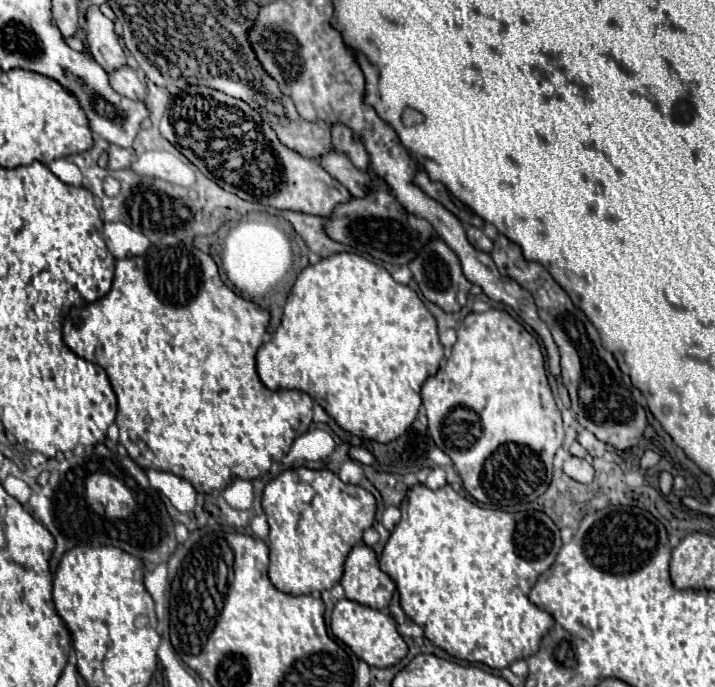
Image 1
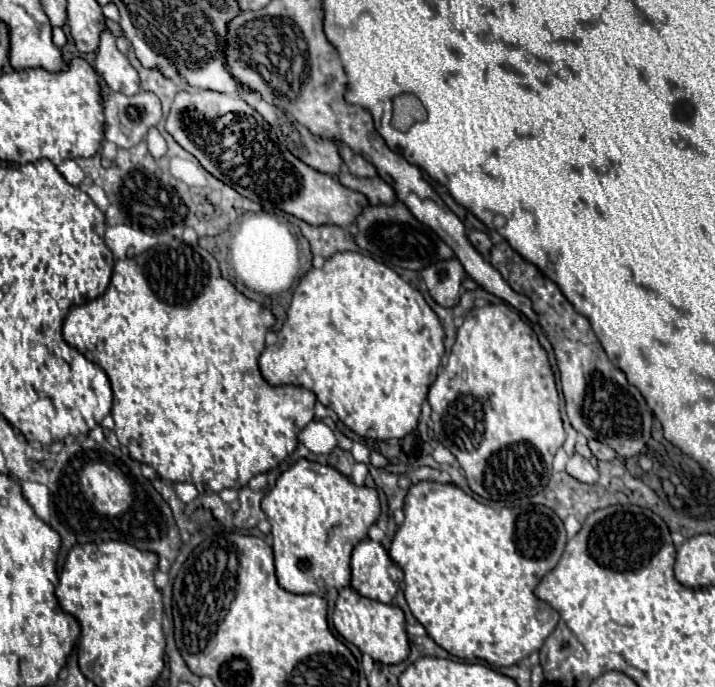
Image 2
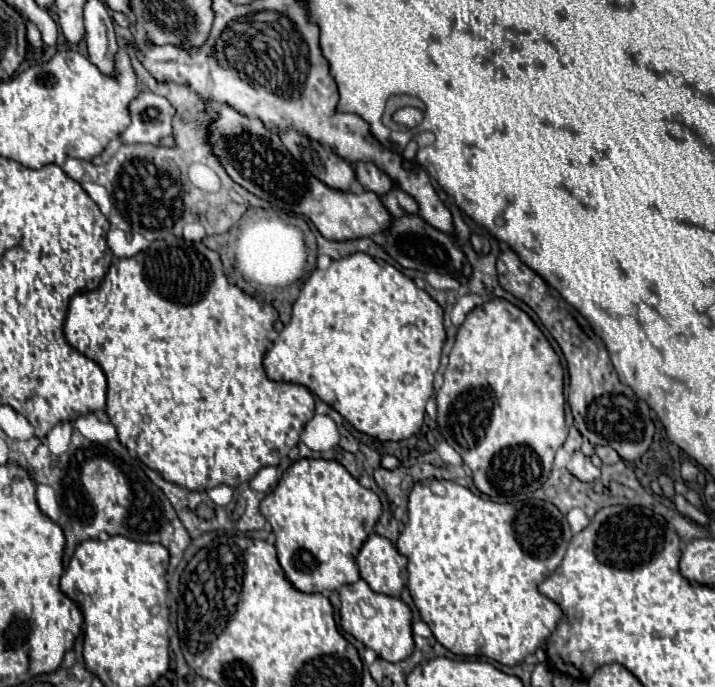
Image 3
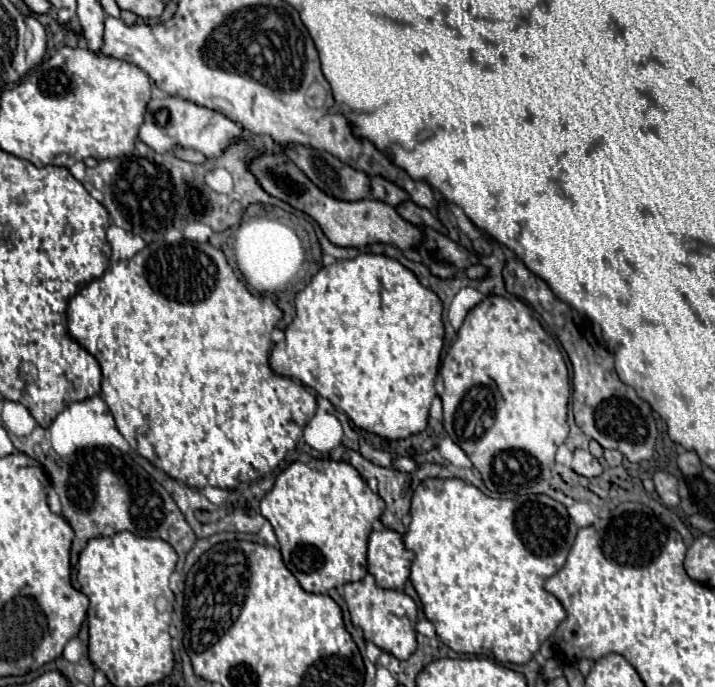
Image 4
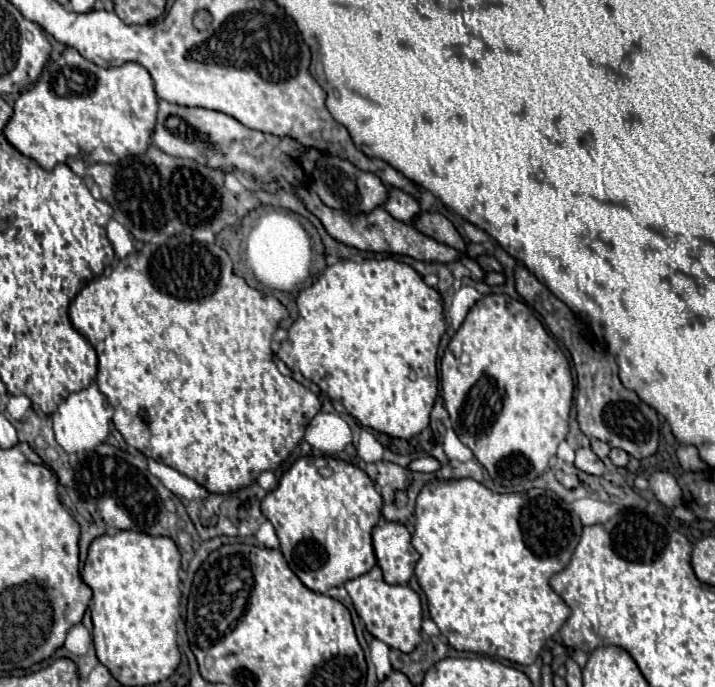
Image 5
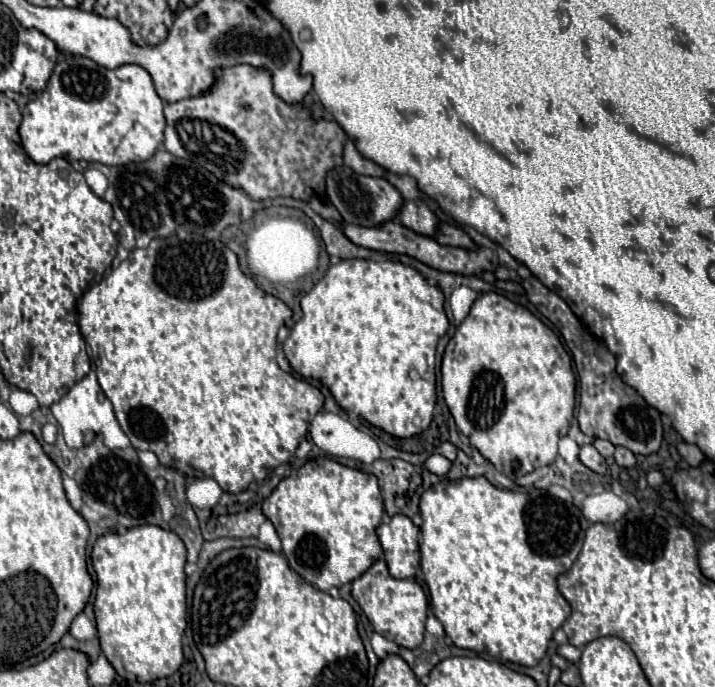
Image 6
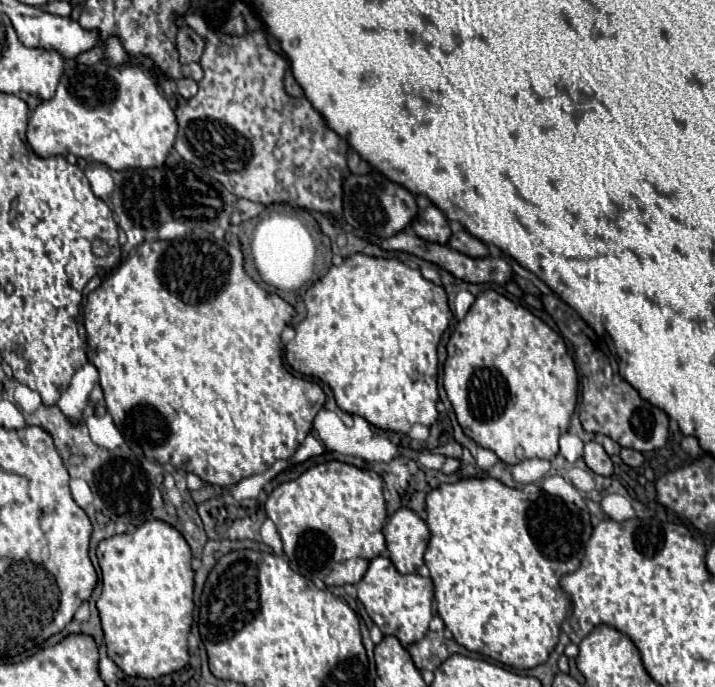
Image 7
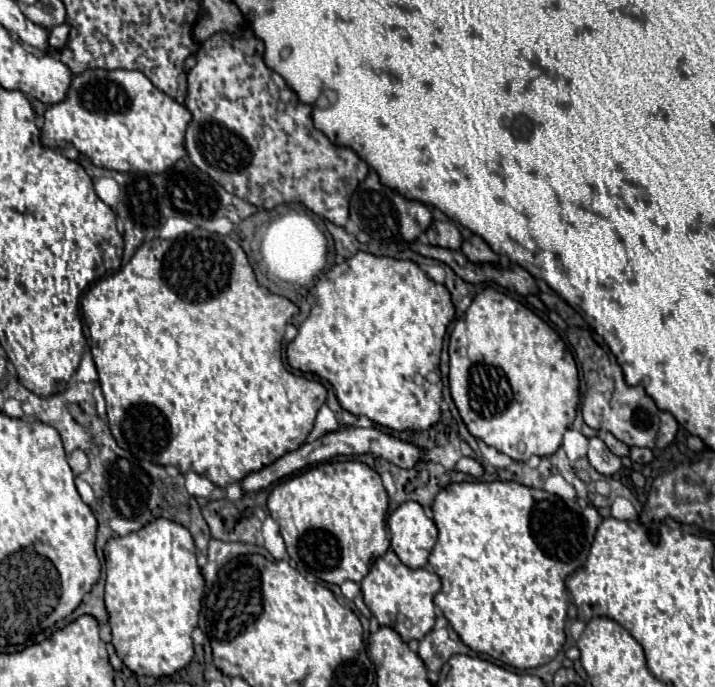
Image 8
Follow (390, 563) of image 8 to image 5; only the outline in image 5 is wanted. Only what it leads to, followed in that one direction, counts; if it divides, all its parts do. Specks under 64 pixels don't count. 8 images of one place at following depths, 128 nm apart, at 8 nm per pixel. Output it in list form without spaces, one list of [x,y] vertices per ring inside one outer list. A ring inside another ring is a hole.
[[[374,566],[368,574],[354,578],[346,582],[348,596],[352,598],[352,604],[356,608],[356,614],[364,620],[366,630],[378,638],[384,640],[394,650],[400,652],[412,652],[420,642],[420,622],[422,622],[422,606],[418,594],[408,586],[392,586],[386,584],[382,578],[382,572],[378,566]]]

